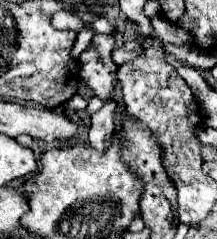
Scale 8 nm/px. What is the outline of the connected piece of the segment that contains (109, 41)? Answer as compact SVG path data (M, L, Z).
M94 34L90 46L80 54L80 80L86 82L102 102L116 100L116 64L110 58L114 48L116 44L110 34Z

